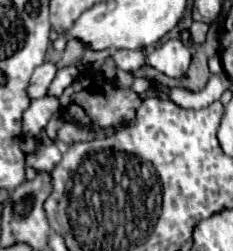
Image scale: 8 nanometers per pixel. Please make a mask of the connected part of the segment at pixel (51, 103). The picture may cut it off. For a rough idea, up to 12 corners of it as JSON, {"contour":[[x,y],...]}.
{"contour":[[58,98],[32,100],[24,112],[24,136],[42,132],[42,124],[60,110]]}

